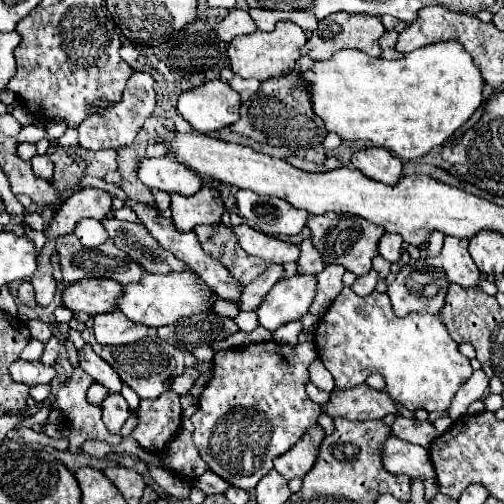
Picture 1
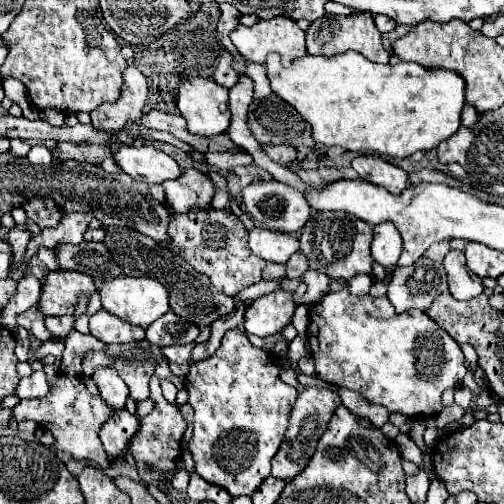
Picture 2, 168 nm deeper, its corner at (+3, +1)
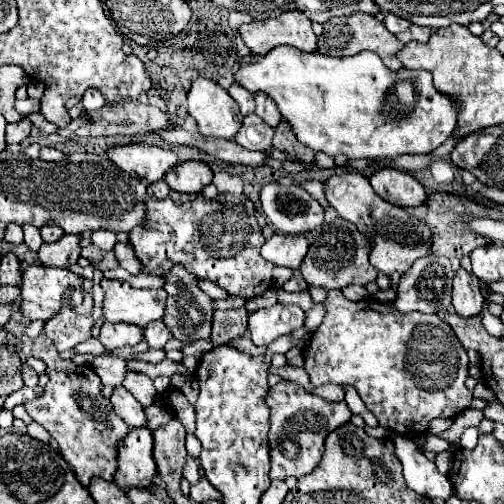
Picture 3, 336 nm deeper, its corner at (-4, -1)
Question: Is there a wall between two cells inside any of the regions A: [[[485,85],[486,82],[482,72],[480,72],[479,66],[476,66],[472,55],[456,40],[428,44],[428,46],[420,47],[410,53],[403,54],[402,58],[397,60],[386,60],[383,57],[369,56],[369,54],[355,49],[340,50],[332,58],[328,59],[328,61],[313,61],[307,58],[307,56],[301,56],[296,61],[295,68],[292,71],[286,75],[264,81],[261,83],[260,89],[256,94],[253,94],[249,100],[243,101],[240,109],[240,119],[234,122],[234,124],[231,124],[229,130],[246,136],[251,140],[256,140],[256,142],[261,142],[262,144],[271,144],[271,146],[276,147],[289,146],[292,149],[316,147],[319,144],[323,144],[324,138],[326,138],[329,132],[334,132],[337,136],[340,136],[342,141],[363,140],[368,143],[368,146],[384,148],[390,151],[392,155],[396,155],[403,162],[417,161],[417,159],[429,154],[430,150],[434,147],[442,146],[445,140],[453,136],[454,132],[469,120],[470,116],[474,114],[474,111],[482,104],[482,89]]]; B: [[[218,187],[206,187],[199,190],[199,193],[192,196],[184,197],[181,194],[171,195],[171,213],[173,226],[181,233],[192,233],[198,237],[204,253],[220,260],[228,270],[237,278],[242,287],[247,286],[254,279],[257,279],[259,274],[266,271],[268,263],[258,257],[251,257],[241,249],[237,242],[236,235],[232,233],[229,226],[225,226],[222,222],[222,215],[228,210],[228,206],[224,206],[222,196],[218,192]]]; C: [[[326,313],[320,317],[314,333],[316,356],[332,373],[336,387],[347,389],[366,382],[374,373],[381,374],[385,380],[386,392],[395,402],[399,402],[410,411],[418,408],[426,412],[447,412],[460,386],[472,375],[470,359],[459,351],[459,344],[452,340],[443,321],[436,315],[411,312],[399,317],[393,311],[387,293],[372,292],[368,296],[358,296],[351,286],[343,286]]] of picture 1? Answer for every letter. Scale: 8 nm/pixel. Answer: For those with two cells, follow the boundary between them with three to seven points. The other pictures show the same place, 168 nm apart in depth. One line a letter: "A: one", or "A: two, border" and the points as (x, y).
A: two, border (315, 62), (304, 69), (300, 76), (308, 85), (313, 111), (323, 121), (329, 131)
B: two, border (221, 223), (200, 224), (192, 230)
C: one

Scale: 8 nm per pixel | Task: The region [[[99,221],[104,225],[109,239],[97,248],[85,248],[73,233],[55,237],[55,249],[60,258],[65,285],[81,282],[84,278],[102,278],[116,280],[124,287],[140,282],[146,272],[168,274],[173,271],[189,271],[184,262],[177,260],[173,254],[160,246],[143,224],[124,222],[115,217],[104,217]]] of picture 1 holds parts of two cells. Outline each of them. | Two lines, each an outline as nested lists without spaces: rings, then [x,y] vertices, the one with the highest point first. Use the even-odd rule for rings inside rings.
[[[104,217],[99,221],[104,225],[109,239],[124,250],[128,257],[140,262],[146,272],[168,274],[189,271],[184,262],[160,246],[143,224],[124,222],[115,217]]]
[[[65,234],[55,237],[55,249],[59,255],[60,265],[62,267],[63,282],[65,285],[81,282],[84,278],[102,278],[116,280],[121,286],[131,285],[140,282],[146,270],[135,259],[128,257],[124,250],[116,246],[113,240],[108,239],[104,244],[97,248],[85,248],[79,243],[75,234]]]

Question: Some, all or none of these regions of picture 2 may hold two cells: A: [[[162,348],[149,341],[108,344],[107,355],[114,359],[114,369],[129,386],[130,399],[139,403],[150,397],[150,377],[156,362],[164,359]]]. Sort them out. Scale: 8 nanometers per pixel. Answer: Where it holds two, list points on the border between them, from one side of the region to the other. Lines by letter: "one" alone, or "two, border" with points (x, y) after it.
A: one

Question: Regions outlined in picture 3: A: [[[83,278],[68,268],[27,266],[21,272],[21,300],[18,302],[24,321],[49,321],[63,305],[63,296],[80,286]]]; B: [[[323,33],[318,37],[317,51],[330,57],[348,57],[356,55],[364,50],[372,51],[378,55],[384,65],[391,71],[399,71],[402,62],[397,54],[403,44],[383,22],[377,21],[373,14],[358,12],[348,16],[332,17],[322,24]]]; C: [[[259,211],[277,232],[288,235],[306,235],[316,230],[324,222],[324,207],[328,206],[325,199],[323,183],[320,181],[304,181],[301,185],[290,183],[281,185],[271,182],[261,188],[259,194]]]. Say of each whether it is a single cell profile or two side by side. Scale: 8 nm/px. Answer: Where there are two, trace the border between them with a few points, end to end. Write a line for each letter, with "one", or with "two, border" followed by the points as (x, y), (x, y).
A: one
B: one
C: two, border (302, 186), (313, 196), (324, 206)

